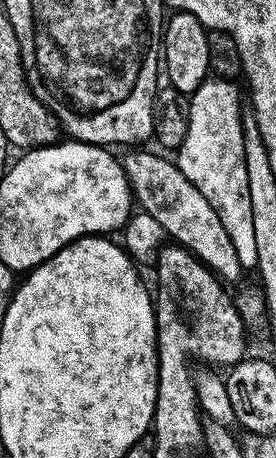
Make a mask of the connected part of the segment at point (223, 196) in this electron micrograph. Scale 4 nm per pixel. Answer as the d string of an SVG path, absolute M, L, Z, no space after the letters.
M211 76L202 81L188 97L187 135L175 152L175 164L211 204L217 219L231 238L242 269L251 270L257 262L257 251L244 162L243 110L239 108L239 96L232 86L226 79Z

